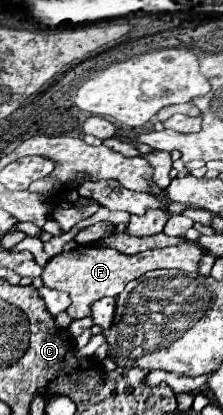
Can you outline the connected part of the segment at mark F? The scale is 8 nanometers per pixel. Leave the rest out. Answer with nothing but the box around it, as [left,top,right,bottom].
[41,244,201,318]

